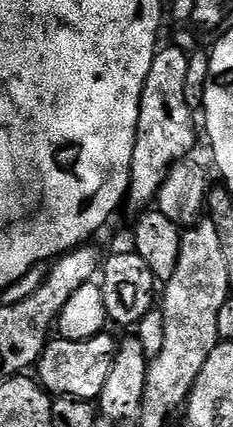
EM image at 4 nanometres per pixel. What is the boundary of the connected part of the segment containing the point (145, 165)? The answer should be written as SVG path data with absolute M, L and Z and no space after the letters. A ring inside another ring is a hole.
M162 47L155 52L140 103L138 134L130 168L129 204L146 205L149 201L151 204L157 198L168 171L178 161L191 156L196 113L188 107L188 99L184 99L184 78L187 75L187 50Z

